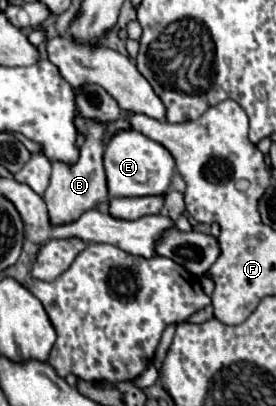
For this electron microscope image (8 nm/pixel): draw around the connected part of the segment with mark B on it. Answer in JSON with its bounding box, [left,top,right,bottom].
[43,112,109,224]

